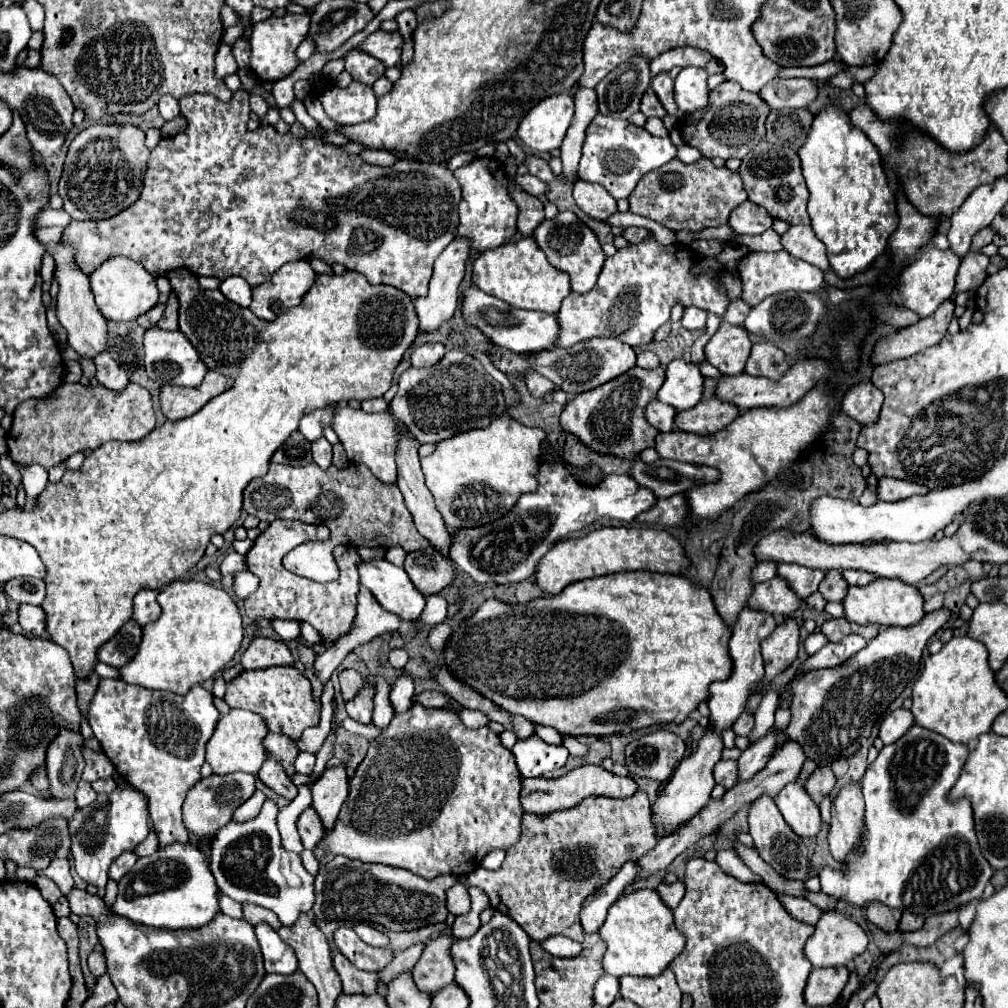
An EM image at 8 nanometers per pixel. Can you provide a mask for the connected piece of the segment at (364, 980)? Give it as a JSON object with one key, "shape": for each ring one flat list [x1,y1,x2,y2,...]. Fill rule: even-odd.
{"shape":[[335,953,333,967,335,967,335,971,341,977,343,993,347,993,347,995,353,995,353,993,371,995,371,993,377,993,379,991,379,977,377,977,377,973,369,973,369,971,357,969,341,953]]}

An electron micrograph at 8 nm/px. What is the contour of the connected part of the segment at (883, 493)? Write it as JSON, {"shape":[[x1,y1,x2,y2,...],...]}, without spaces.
{"shape":[[879,477,877,481,877,495,883,501,897,501,907,499,909,495,923,495,929,491,927,485,915,479,895,479,895,477]]}

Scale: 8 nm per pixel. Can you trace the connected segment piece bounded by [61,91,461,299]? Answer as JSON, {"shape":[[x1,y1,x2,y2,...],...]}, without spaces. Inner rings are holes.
{"shape":[[237,91,229,103,221,103,219,99,211,99,211,95,191,95,179,101,181,105,181,115,187,119,187,129,181,135,175,135,173,139,161,139,159,145,151,151,151,157,147,161,147,171,145,171,145,181,143,181,143,193,133,203,129,209,121,211,115,217,103,219,103,221,71,221,65,231,61,241,71,245,75,249,75,263,85,271,85,275,93,273,101,263,115,255,129,257,137,263,141,263,151,275,165,275,171,269,177,267,189,267,195,275,213,275,219,279,239,275,243,277,251,287,261,285,271,279,271,275,285,263,297,261,297,259,307,259,307,255,317,255,325,259,329,265,331,263,343,263,347,269,359,271,367,277,369,283,385,283,393,285,401,291,405,291,411,299,417,295,427,295,429,289,429,279,433,273,433,263,439,257,439,253,455,239,457,231,457,205,461,199,461,187,453,173,445,165,435,165,435,163,419,163,419,161,397,161,391,167,377,167,371,163,361,161,357,155,345,153,337,145,327,145,321,141,317,133,311,137,297,139,291,133,279,135,273,127,259,127,257,131,247,129,249,121,249,93,247,91]]}

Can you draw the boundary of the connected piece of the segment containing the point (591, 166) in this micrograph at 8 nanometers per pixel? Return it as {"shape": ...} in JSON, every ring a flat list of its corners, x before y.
{"shape":[[597,115,587,127,577,175,583,181,603,185,611,197,625,199,631,195,645,173,669,163,675,153,677,147,671,143,669,137,653,137,645,127,637,127,625,119]]}

